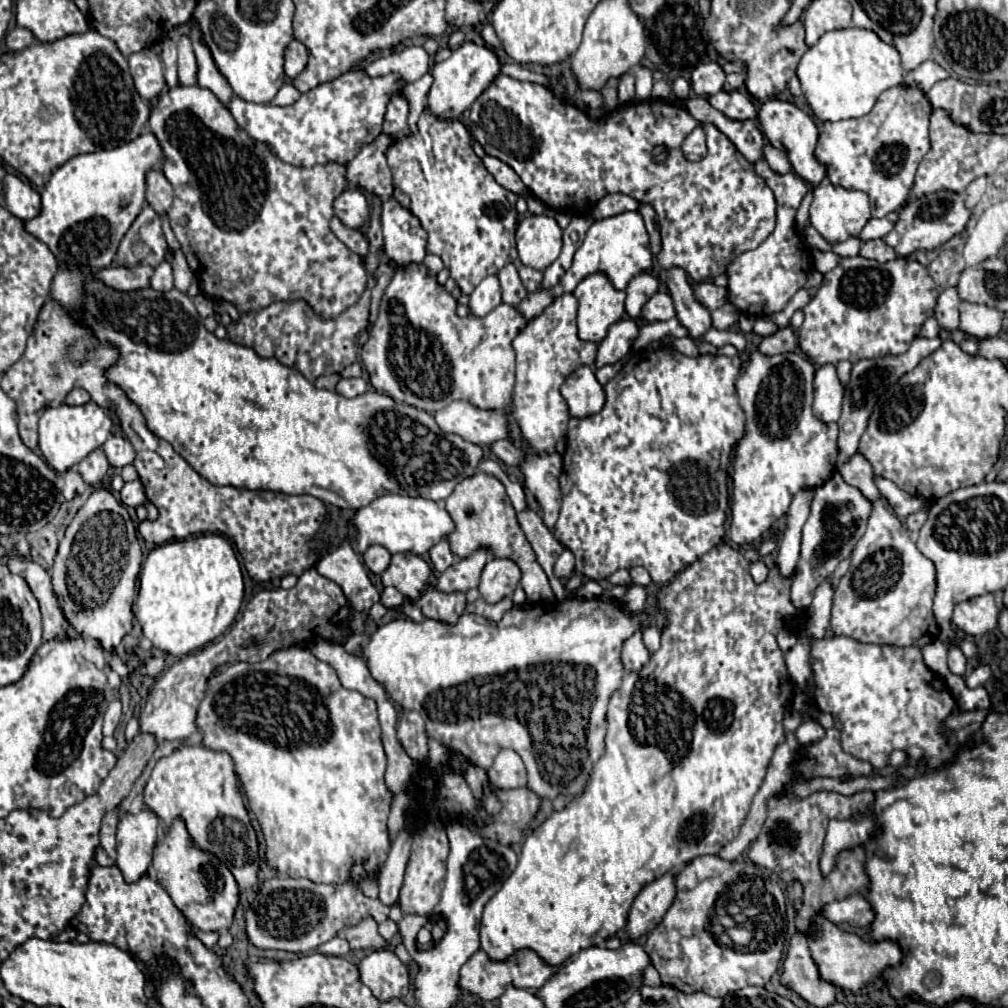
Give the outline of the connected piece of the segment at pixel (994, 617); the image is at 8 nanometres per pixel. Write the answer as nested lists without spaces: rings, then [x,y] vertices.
[[[984,594],[956,604],[952,622],[970,636],[982,636],[998,626],[998,614],[1000,608],[996,606],[994,596]]]

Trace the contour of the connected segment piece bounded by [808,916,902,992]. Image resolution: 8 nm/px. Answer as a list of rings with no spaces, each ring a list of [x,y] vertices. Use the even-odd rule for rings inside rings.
[[[816,916],[812,932],[808,934],[808,944],[810,944],[812,958],[818,964],[820,976],[838,988],[846,988],[852,992],[872,984],[888,966],[898,966],[898,962],[902,960],[902,948],[898,946],[898,942],[894,942],[894,940],[880,940],[880,942],[864,940],[858,934],[840,930],[834,922],[826,920],[824,916]]]

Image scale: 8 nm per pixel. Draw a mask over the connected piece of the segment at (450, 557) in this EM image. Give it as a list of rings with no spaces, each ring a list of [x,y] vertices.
[[[446,540],[434,544],[428,554],[430,554],[430,560],[432,560],[432,564],[434,564],[434,570],[436,570],[438,574],[444,572],[444,570],[454,562],[454,554],[450,552],[450,546],[448,546]]]

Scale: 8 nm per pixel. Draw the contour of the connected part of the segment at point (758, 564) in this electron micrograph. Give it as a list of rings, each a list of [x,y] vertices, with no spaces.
[[[764,560],[750,562],[750,574],[752,574],[752,578],[754,578],[758,584],[760,584],[760,582],[764,582],[764,580],[766,580],[766,576],[768,576],[768,568],[766,568]]]

